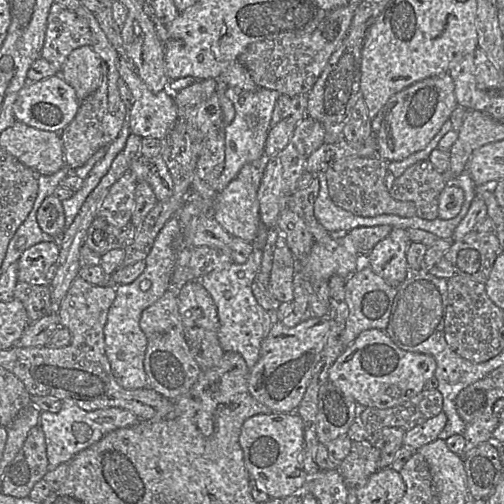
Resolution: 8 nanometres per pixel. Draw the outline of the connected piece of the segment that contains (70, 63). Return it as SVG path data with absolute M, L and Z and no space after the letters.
M82 46L69 54L59 75L75 89L81 102L100 86L102 61L90 46Z

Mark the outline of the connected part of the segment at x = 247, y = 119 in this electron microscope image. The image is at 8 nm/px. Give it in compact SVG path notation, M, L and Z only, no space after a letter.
M228 87L224 96L234 105L235 117L232 122L224 128L225 132L225 163L224 169L216 182L216 190L220 193L238 175L245 164L259 161L261 156L260 148L257 144L265 140L265 135L270 127L271 116L278 91L258 88L248 92L239 88Z

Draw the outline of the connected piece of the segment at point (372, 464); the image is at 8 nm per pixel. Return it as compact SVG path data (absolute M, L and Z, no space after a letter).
M370 441L353 443L349 455L339 464L338 470L348 489L358 489L379 470L380 452Z

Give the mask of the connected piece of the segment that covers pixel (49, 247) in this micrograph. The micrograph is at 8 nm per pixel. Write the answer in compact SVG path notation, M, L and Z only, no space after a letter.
M40 242L25 250L18 259L18 282L50 285L59 260L59 242Z

